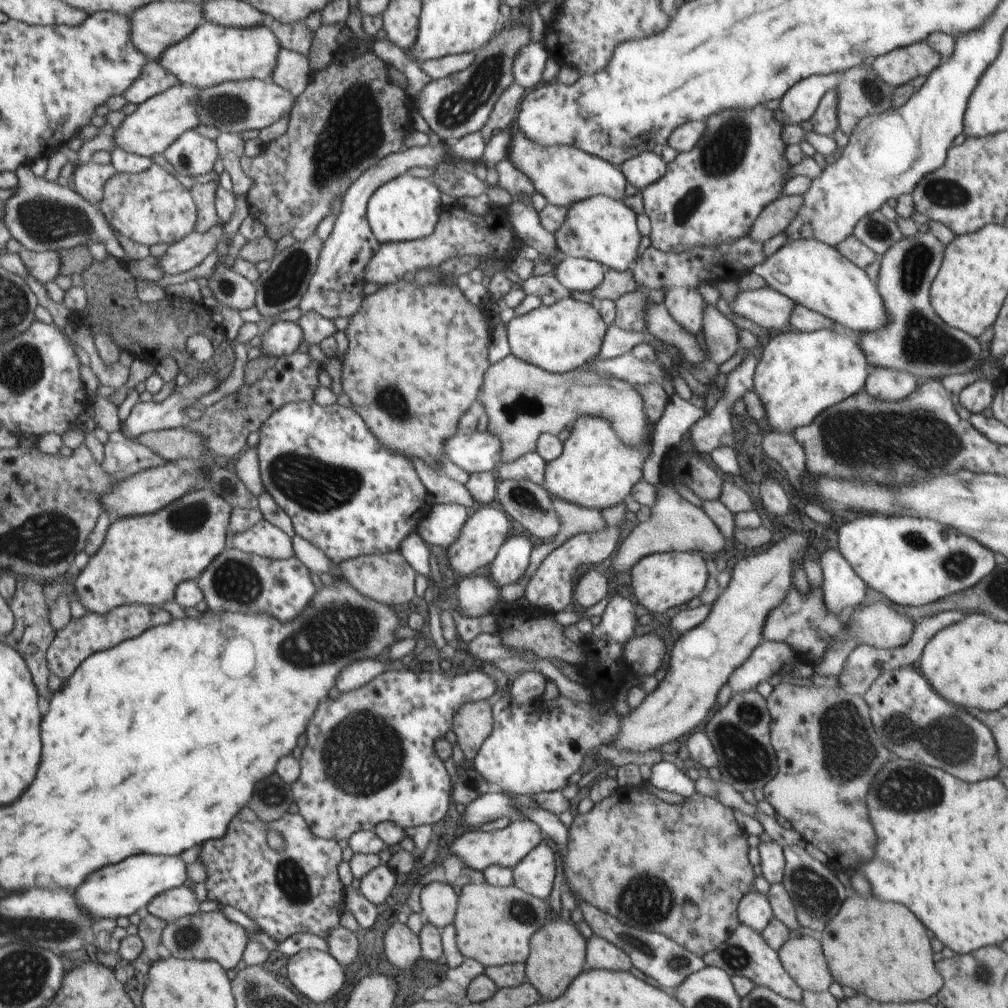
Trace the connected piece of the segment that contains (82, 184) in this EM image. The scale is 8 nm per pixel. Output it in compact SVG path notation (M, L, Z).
M93 161L84 163L73 173L74 188L71 190L90 204L98 206L103 201L106 182L116 172L111 162L108 164L98 164L98 162Z

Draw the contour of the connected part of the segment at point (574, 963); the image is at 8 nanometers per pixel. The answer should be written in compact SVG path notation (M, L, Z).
M561 917L550 919L531 937L530 955L525 963L526 981L536 986L540 997L545 1001L562 996L576 976L583 972L586 946L587 939L574 924L564 921Z

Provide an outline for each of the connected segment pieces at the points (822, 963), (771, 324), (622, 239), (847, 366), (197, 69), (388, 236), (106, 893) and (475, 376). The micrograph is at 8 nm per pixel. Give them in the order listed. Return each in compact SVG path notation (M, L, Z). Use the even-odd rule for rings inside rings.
M811 934L793 935L777 952L784 971L802 991L822 993L833 984L822 944Z
M767 286L760 290L738 292L728 306L732 312L758 326L782 330L789 325L796 303Z
M590 196L568 206L566 220L554 232L557 248L566 257L586 258L608 266L616 271L632 268L638 256L641 235L638 231L637 215L623 201L608 196Z
M837 326L835 328L820 328L815 332L801 332L788 330L780 332L772 338L768 346L762 348L762 358L758 362L753 378L753 390L760 396L768 426L774 432L791 434L794 428L808 426L820 412L842 403L850 396L863 390L871 372L868 356L860 348L860 333L849 331Z
M205 20L187 39L168 47L158 61L164 64L164 68L168 68L168 72L174 72L180 78L181 84L202 89L232 80L271 79L280 49L282 46L279 37L264 24L250 28L233 28Z
M407 172L381 185L370 196L367 204L367 220L378 243L412 241L431 236L435 232L438 220L444 209L440 190L431 182L429 175Z
M140 854L122 860L120 864L112 864L112 868L104 868L100 876L92 876L86 884L74 889L76 900L82 902L82 908L90 912L96 920L115 918L143 913L144 909L156 896L188 883L186 864L181 854Z
M401 279L399 282L384 284L374 294L362 298L358 312L348 318L349 325L345 334L349 343L347 353L341 363L343 393L352 401L353 410L358 412L362 421L372 430L372 434L378 436L380 442L388 450L394 450L394 452L398 452L398 454L402 454L408 459L416 456L416 458L420 458L422 462L426 462L426 464L430 464L434 468L440 464L440 461L444 461L444 440L448 440L448 438L452 438L454 434L458 433L458 422L464 415L464 412L476 407L477 393L482 386L484 374L490 365L488 356L492 338L490 324L488 324L488 314L482 312L480 305L469 302L457 284L446 283L443 279L435 284L419 285L415 281L406 282Z

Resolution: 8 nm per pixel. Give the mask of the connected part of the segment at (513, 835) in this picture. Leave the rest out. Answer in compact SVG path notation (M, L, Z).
M525 817L514 819L501 830L484 832L480 830L466 830L450 844L450 854L460 856L465 866L483 872L492 864L501 865L514 869L524 857L526 857L536 846L544 841L544 836L539 826Z

